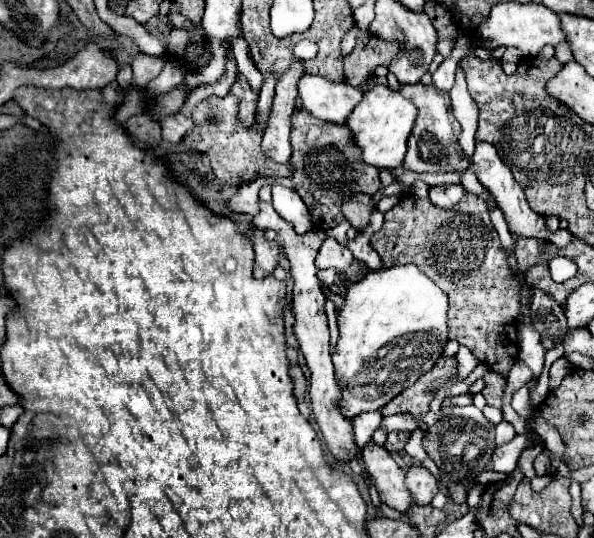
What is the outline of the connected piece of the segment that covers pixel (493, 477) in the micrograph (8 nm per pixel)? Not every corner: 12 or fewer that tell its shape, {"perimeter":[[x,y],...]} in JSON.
{"perimeter":[[488,470],[476,480],[486,486],[506,479],[509,474]]}

